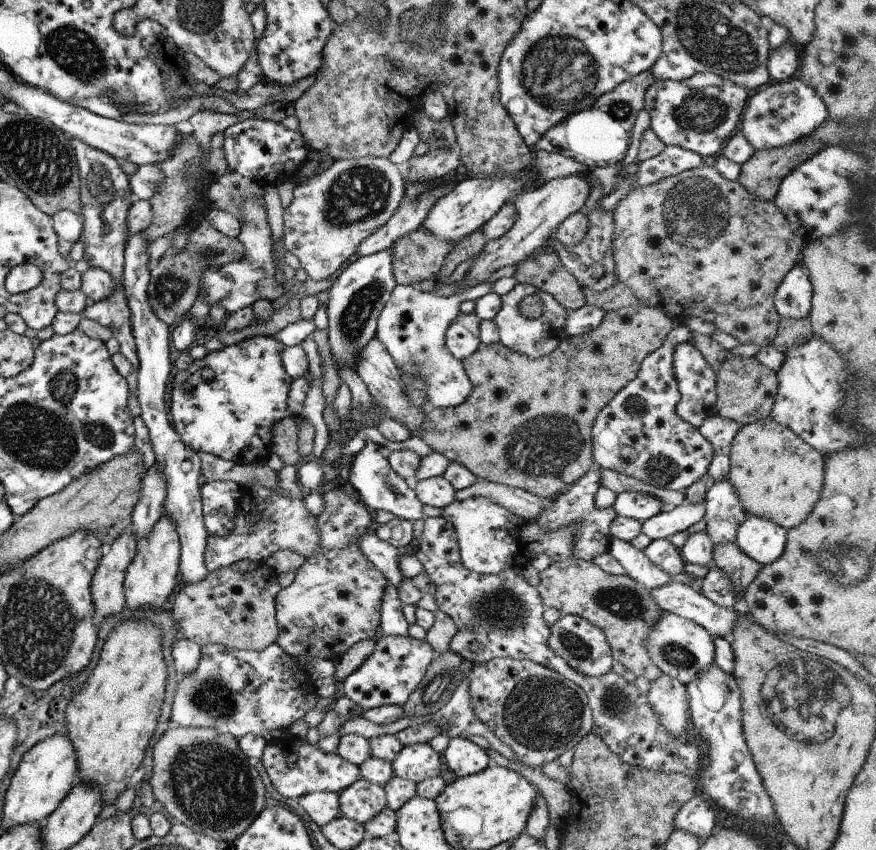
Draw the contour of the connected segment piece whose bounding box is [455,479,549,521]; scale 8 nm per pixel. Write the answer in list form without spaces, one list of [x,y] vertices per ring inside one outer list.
[[[478,479],[471,486],[455,491],[457,501],[470,496],[489,498],[497,506],[509,510],[511,514],[534,521],[541,516],[541,512],[549,504],[549,499],[542,499],[530,492],[483,479]]]

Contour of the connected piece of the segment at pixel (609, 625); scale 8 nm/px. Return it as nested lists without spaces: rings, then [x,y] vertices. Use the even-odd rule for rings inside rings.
[[[569,557],[552,561],[538,572],[539,583],[535,587],[547,609],[558,610],[562,615],[579,616],[589,624],[597,626],[611,650],[613,662],[621,664],[624,670],[643,676],[653,682],[662,672],[657,668],[645,648],[647,632],[659,620],[663,611],[648,593],[648,590],[627,575],[610,575],[596,564]]]

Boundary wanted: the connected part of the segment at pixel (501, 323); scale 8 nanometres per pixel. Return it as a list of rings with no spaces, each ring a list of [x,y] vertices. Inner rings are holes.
[[[517,283],[511,292],[507,292],[503,296],[500,296],[500,307],[493,317],[493,322],[497,326],[497,332],[499,332],[499,342],[503,346],[507,346],[509,350],[513,352],[519,352],[519,354],[525,354],[529,358],[537,358],[549,354],[551,350],[558,344],[557,332],[564,326],[566,311],[561,304],[557,304],[557,300],[547,294],[547,292],[540,292],[527,284]],[[528,294],[535,294],[539,296],[542,302],[541,315],[537,318],[525,318],[519,314],[519,308],[517,304],[519,301]]]

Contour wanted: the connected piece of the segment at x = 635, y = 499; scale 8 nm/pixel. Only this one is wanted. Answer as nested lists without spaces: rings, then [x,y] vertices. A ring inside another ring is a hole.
[[[620,492],[613,501],[612,508],[616,516],[645,522],[649,517],[661,512],[661,502],[643,492]]]

